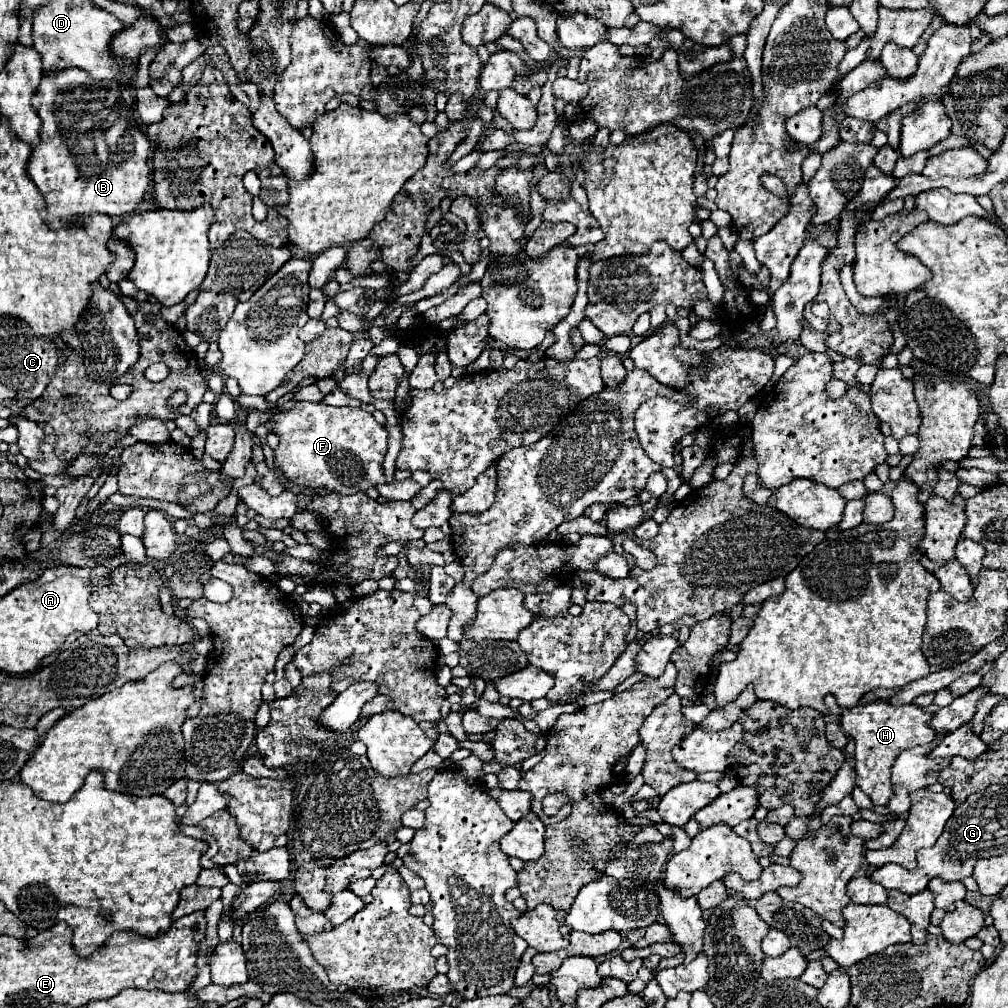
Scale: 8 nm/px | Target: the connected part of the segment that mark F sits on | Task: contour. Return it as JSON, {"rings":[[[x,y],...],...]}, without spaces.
{"rings":[[[296,402],[290,410],[272,414],[268,424],[272,424],[272,432],[280,438],[274,462],[290,482],[308,488],[330,488],[338,494],[366,492],[386,482],[382,462],[388,452],[388,432],[362,408]]]}

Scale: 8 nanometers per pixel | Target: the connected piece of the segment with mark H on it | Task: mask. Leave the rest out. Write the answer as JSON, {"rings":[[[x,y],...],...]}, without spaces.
{"rings":[[[876,700],[864,706],[858,704],[842,712],[842,728],[856,742],[856,784],[866,796],[870,796],[874,806],[886,806],[892,796],[890,768],[898,754],[902,750],[928,744],[936,738],[936,730],[930,730],[930,718],[932,714],[914,704],[892,706],[886,700]]]}

